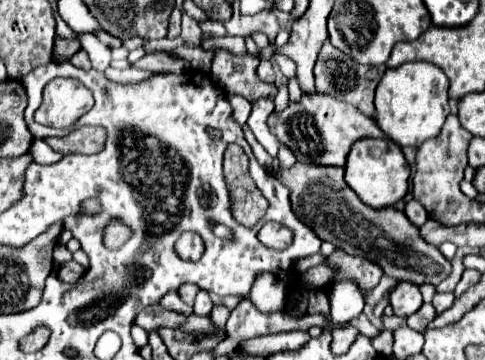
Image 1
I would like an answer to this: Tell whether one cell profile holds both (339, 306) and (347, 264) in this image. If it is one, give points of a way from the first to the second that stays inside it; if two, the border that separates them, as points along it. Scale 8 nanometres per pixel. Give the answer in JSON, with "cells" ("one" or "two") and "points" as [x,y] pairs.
{"cells":"two","points":[[333,282],[342,282],[345,280],[354,282],[356,283],[356,285],[358,285],[361,293],[364,294]]}

